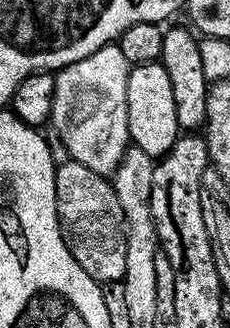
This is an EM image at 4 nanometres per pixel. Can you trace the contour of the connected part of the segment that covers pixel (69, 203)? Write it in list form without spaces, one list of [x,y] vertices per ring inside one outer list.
[[[74,160],[58,164],[55,206],[61,236],[75,262],[79,262],[79,266],[83,266],[83,270],[87,270],[87,274],[95,281],[121,281],[127,266],[127,238],[123,206],[119,206],[119,198],[115,198],[112,183],[106,177],[95,174],[95,170],[87,170],[87,166]]]

